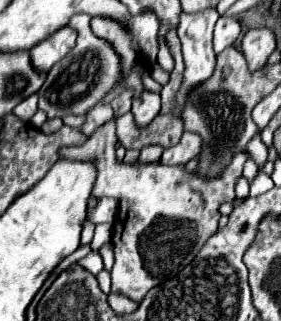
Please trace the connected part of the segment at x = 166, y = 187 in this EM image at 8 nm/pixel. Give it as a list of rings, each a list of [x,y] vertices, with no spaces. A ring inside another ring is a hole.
[[[116,117],[98,127],[98,131],[94,131],[84,145],[62,147],[58,155],[68,159],[98,157],[94,195],[118,201],[118,215],[112,233],[112,293],[124,293],[132,301],[140,303],[152,287],[178,275],[218,231],[218,209],[222,203],[236,199],[234,187],[250,155],[234,155],[224,175],[208,181],[192,175],[182,165],[168,167],[162,163],[140,164],[138,161],[134,165],[118,163],[114,155],[114,137]]]

